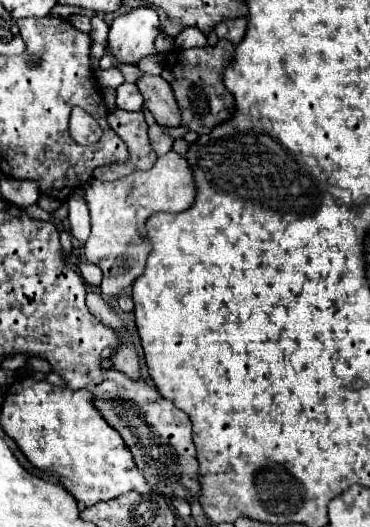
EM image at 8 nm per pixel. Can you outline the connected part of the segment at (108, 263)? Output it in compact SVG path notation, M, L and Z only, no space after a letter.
M174 151L158 157L152 169L134 171L112 183L92 179L84 191L92 217L92 231L86 239L84 255L90 263L96 263L102 269L100 289L104 295L118 295L126 291L140 271L144 271L146 257L150 253L150 245L142 237L146 219L158 211L180 213L194 201L194 185L188 163Z

